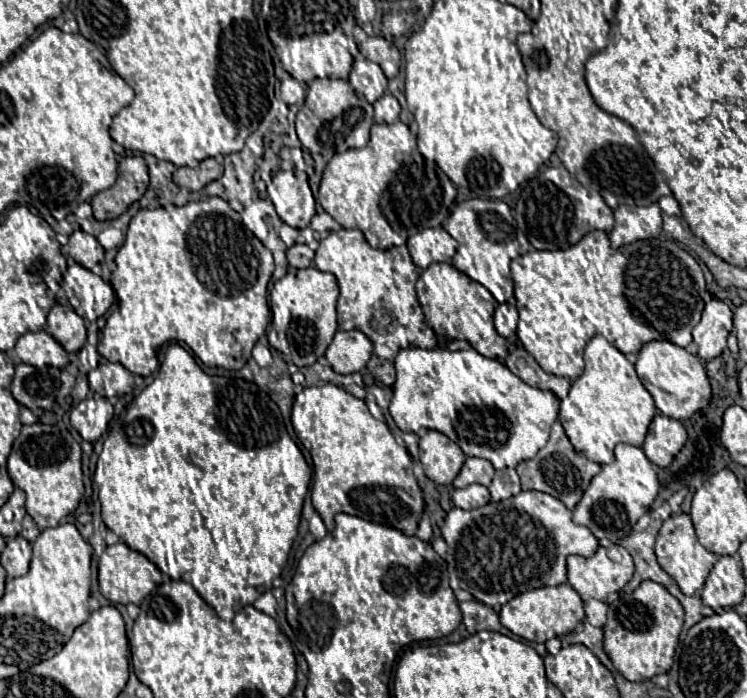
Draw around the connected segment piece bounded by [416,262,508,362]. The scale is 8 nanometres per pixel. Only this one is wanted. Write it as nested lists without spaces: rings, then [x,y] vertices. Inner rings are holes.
[[[434,262],[418,278],[416,292],[424,312],[424,320],[436,334],[440,334],[446,340],[466,340],[474,350],[478,350],[486,358],[494,358],[498,362],[506,360],[506,338],[502,338],[496,332],[492,322],[498,302],[482,284],[458,272],[448,262]]]

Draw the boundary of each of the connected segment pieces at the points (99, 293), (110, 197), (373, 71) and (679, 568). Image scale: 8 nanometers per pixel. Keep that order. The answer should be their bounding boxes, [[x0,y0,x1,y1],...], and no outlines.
[[62,264,114,322],[90,156,148,220],[349,60,388,104],[656,514,716,596]]

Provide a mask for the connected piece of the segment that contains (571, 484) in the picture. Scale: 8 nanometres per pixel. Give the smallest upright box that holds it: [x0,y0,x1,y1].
[516,420,600,510]

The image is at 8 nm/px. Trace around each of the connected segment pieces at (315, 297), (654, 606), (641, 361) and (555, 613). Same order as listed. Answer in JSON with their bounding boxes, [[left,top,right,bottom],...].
[[268,266,338,368],[604,580,684,682],[636,340,710,420],[500,584,584,642]]

